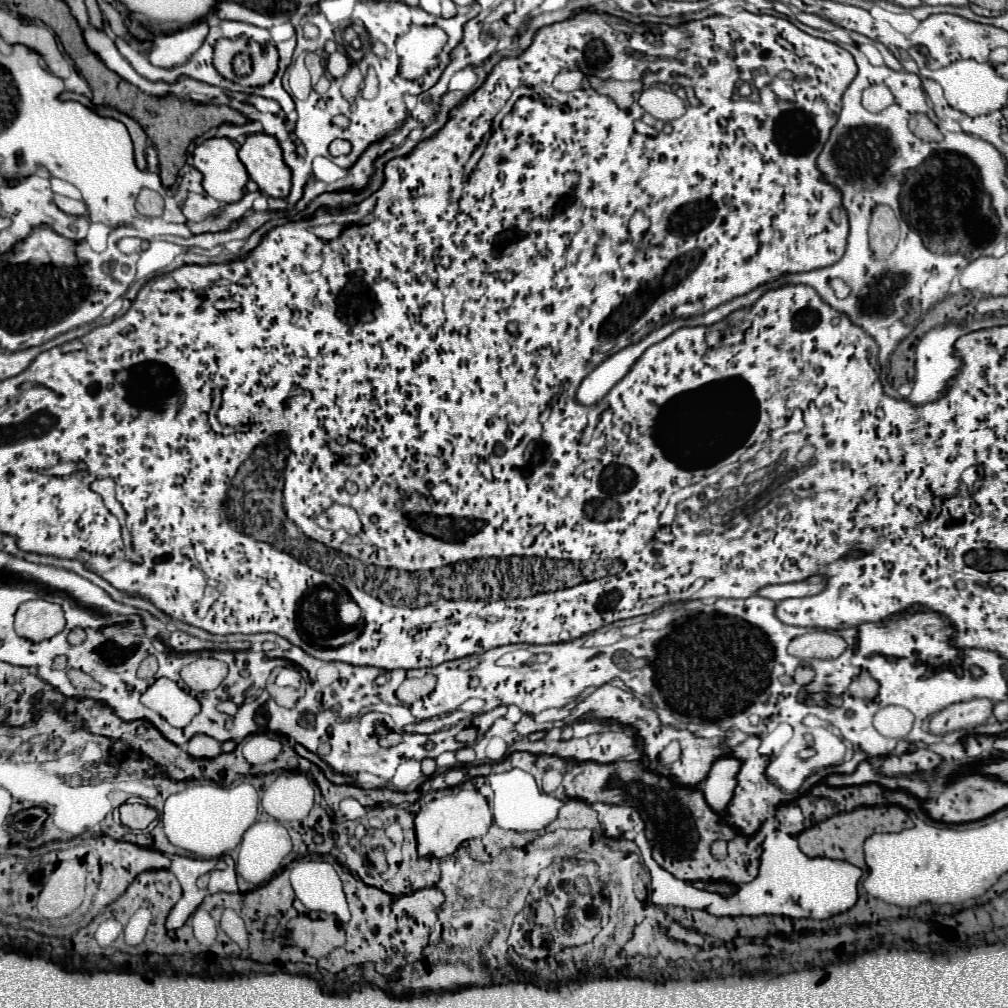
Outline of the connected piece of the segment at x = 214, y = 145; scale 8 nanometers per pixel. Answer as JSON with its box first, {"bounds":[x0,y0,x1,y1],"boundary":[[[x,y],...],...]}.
{"bounds":[194,137,248,203],"boundary":[[[210,137],[194,149],[194,167],[204,175],[204,191],[220,203],[236,203],[244,197],[248,173],[238,159],[238,147],[230,139]]]}

